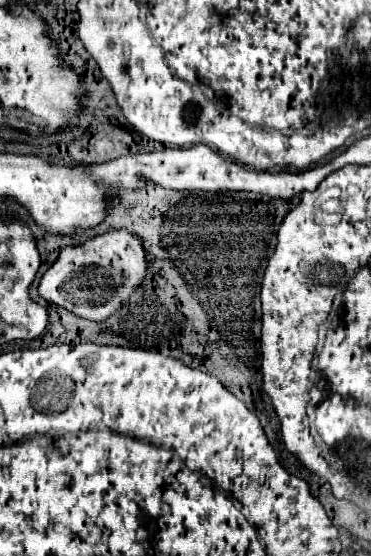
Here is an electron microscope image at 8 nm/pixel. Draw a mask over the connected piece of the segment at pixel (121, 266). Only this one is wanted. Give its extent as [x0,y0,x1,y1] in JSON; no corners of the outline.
[39,228,147,322]

